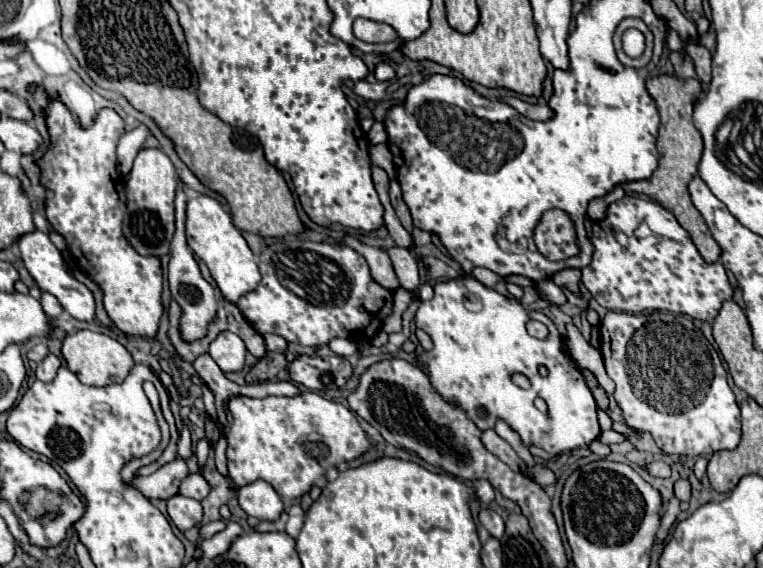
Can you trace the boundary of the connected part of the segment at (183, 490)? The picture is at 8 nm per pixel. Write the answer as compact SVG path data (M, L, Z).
M188 474L180 484L180 494L194 500L204 500L210 494L210 484L202 474Z

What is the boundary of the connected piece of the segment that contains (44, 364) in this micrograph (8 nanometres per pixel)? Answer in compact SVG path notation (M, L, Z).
M48 354L48 356L38 364L38 368L36 368L36 378L42 380L42 382L52 382L60 366L62 366L60 358L54 356L54 354Z

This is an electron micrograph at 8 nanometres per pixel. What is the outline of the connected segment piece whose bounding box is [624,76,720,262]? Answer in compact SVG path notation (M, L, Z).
M658 76L658 78L650 78L646 82L646 88L648 88L648 94L654 98L654 102L658 106L658 114L660 114L660 132L658 132L660 164L648 180L626 182L624 190L646 194L652 200L656 200L658 204L662 204L666 210L670 210L676 216L678 224L690 234L690 238L696 244L702 258L706 262L716 262L720 258L720 246L712 238L702 214L694 208L690 194L688 194L688 182L696 176L698 164L702 158L702 136L694 128L694 122L692 122L692 110L694 110L696 100L702 94L702 84L696 78L680 80L676 76Z

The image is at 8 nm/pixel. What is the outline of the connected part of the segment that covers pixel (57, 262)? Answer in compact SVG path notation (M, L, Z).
M34 230L30 234L24 234L24 236L18 238L18 248L20 248L20 258L22 258L24 266L26 266L26 270L36 280L36 284L38 284L40 290L54 294L58 298L58 302L62 304L62 308L72 318L76 318L80 322L92 322L96 318L94 316L94 298L92 298L92 292L66 270L64 260L62 260L62 254L50 242L48 234L44 234L40 230Z

